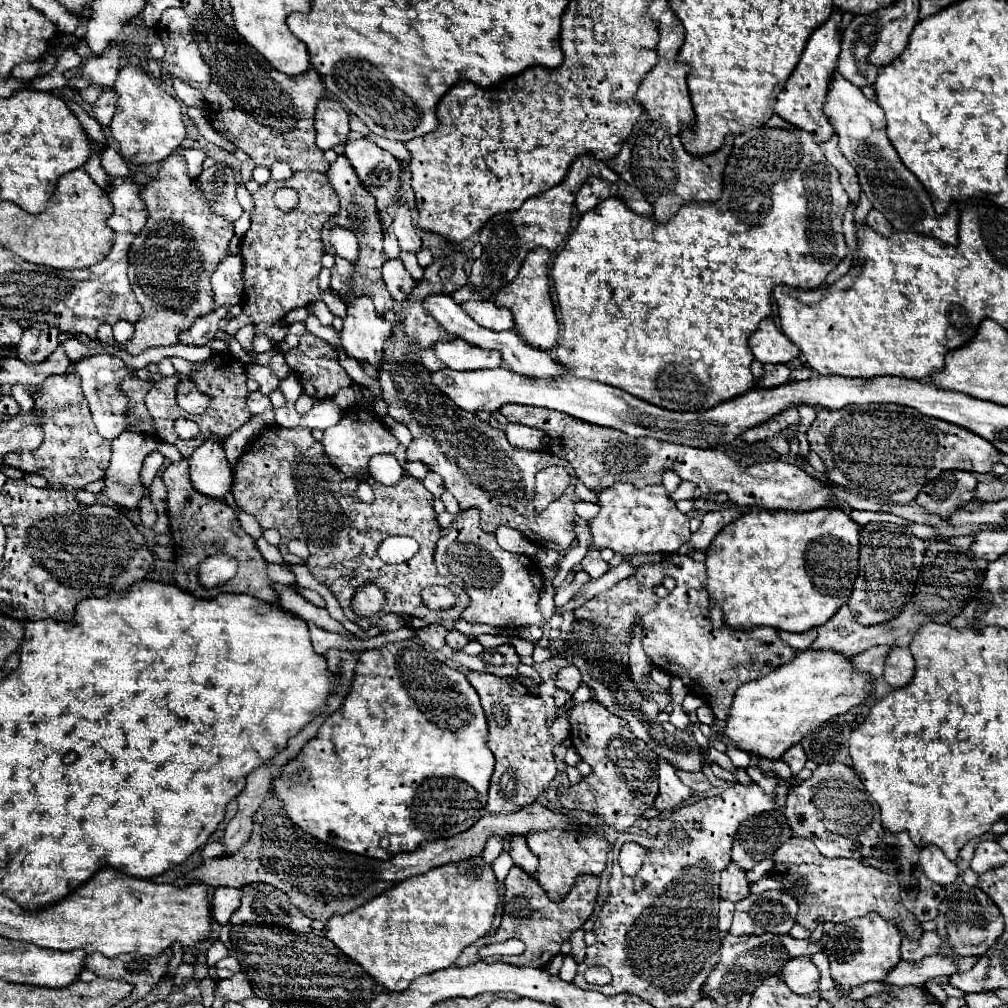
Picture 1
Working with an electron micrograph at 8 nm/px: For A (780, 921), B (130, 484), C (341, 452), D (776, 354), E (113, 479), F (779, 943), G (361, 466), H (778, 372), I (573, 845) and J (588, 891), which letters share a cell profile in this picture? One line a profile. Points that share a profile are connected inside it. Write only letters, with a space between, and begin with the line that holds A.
A
B E
C G
D
F
H
I
J

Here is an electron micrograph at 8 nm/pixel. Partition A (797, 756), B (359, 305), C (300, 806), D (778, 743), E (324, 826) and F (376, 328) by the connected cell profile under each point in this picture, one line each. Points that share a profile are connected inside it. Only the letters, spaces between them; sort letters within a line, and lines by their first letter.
A
B F
C E
D

